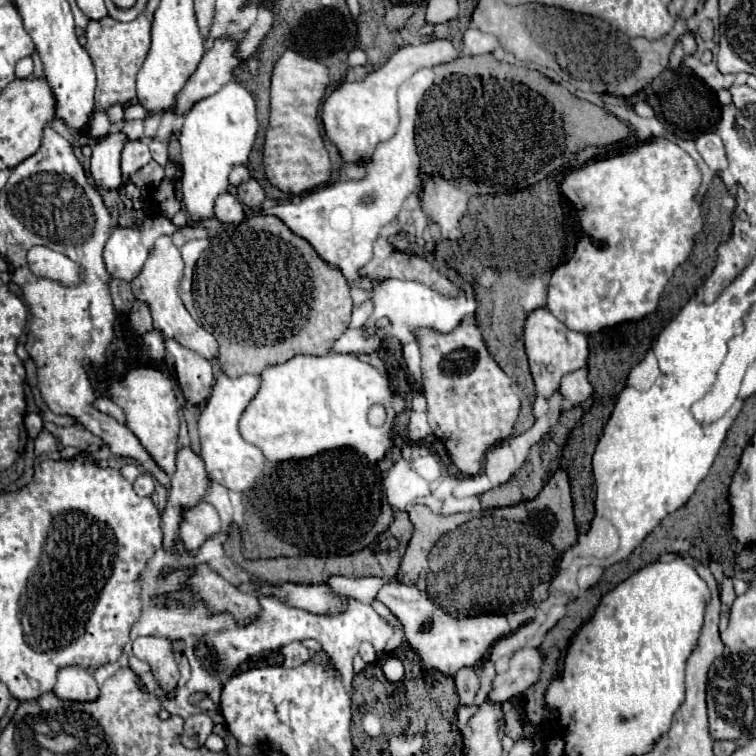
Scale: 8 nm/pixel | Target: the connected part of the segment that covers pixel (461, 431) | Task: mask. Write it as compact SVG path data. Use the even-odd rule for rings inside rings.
M472 317L446 335L420 329L418 339L422 351L422 389L428 401L432 433L444 441L454 465L464 475L476 475L480 473L486 449L512 435L520 411L518 385L488 355Z

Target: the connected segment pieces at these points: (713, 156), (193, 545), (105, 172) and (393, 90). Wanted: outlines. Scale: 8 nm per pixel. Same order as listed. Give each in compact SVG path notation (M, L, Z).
M704 133L696 139L696 149L702 155L702 159L706 161L706 165L716 171L722 173L728 167L728 159L726 159L726 151L724 151L724 143L716 133Z
M202 501L196 507L184 511L180 537L190 555L196 555L198 547L216 533L220 533L220 517L218 511L208 501Z
M118 131L96 141L90 157L90 175L94 183L106 191L120 191L124 181L120 175L120 151L128 137Z
M432 39L420 45L406 45L398 49L386 65L372 71L358 83L342 83L330 93L322 105L322 123L326 137L340 149L346 163L366 163L372 151L384 139L390 139L398 127L398 87L412 77L420 67L436 67L460 57L458 49L446 39Z

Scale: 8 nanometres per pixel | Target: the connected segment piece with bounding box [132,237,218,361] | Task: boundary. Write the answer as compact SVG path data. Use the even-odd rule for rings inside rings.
M158 237L154 243L154 251L150 253L150 257L146 259L142 271L138 273L136 279L132 279L132 293L136 299L146 301L150 305L152 311L152 321L154 321L154 329L162 333L164 339L176 339L182 347L188 347L192 351L196 351L198 355L202 355L204 359L212 361L218 355L218 343L216 339L206 333L194 319L192 315L186 311L186 307L182 305L180 297L178 297L178 285L180 285L180 277L182 277L182 257L178 247L174 247L170 237Z

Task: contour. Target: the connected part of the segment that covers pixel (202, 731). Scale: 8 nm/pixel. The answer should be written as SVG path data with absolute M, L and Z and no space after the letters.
M198 713L198 715L192 715L184 721L184 733L182 733L182 745L184 747L202 747L206 737L212 733L212 719L204 713Z

